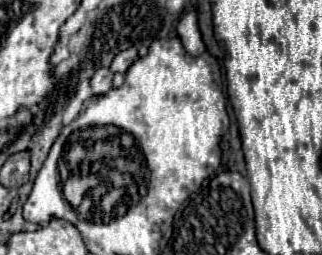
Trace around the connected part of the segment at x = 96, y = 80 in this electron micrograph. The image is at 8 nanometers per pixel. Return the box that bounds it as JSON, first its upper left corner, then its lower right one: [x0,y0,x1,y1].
[91,67,113,95]

